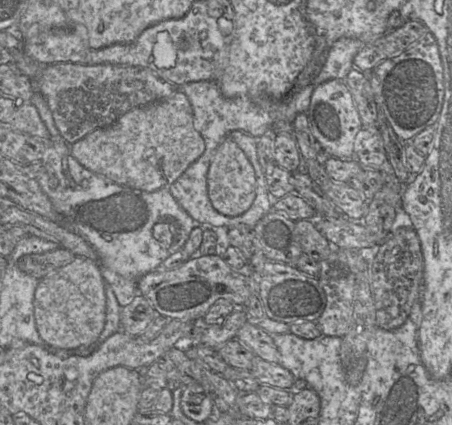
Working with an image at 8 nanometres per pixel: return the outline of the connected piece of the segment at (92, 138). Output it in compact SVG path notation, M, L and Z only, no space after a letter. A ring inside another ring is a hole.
M182 91L158 102L134 108L112 125L96 129L71 144L71 155L85 168L133 189L153 192L168 188L204 152L204 140L194 127L192 106Z

